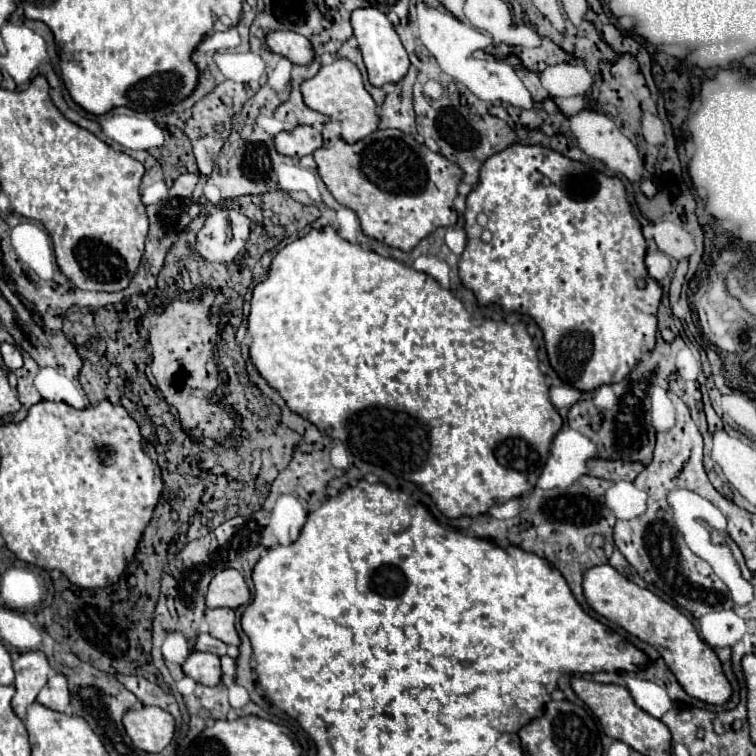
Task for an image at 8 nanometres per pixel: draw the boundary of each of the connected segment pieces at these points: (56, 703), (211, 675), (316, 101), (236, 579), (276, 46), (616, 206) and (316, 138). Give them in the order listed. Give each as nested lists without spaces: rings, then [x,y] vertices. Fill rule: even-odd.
[[[51,673],[51,679],[39,691],[39,699],[37,701],[43,703],[45,707],[55,709],[55,711],[65,711],[67,705],[69,705],[69,687],[67,687],[65,675]]]
[[[193,651],[183,663],[183,671],[191,679],[207,687],[221,683],[221,675],[223,675],[219,657],[213,653],[203,653],[203,651]]]
[[[335,59],[333,63],[323,65],[315,77],[301,83],[301,93],[303,93],[303,101],[307,103],[307,107],[331,119],[341,121],[341,127],[343,127],[341,137],[347,143],[357,143],[365,139],[367,135],[375,133],[379,127],[381,119],[377,115],[377,105],[363,85],[361,71],[349,59]]]
[[[225,569],[225,571],[217,573],[207,591],[209,609],[217,609],[217,607],[237,609],[239,605],[249,603],[249,599],[251,599],[249,587],[247,587],[243,575],[235,569]]]
[[[273,31],[267,33],[267,45],[273,53],[287,57],[295,65],[309,65],[315,59],[311,41],[293,31]]]
[[[511,145],[495,155],[491,155],[479,175],[477,187],[467,195],[467,211],[465,211],[465,231],[467,231],[467,247],[459,259],[459,277],[467,289],[471,289],[479,301],[479,305],[501,305],[505,311],[519,311],[531,315],[537,325],[541,327],[545,335],[545,345],[549,353],[549,361],[553,369],[559,373],[559,377],[569,383],[571,387],[579,391],[591,391],[605,383],[617,383],[621,381],[635,363],[649,353],[655,347],[655,331],[657,331],[657,307],[661,301],[661,287],[659,283],[647,273],[647,267],[643,263],[647,245],[645,237],[641,235],[639,221],[631,215],[629,201],[625,195],[625,187],[617,177],[591,177],[591,171],[573,159],[567,159],[565,155],[543,147],[543,145]],[[477,213],[485,213],[489,217],[489,223],[485,225],[489,231],[493,231],[491,243],[481,241],[481,227],[477,225]]]
[[[301,125],[301,127],[295,127],[293,131],[275,135],[277,151],[281,155],[293,157],[293,159],[301,159],[301,157],[313,153],[315,149],[319,149],[321,145],[323,145],[323,137],[311,125]]]

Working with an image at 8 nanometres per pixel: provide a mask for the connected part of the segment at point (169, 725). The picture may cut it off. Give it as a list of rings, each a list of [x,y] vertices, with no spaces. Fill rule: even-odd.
[[[151,705],[127,711],[123,725],[135,747],[147,753],[161,753],[175,735],[173,715]]]

